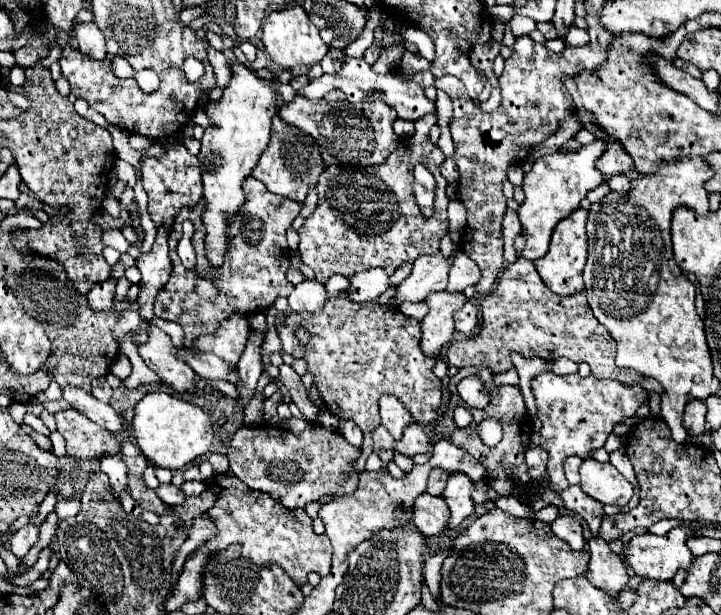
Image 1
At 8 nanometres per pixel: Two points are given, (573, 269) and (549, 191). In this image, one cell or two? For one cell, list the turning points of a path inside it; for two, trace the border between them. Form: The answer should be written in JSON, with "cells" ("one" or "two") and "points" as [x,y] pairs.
{"cells":"two","points":[[534,262],[537,259],[543,258],[547,254],[555,227],[563,219],[566,219],[573,211],[575,211],[575,209],[580,208]]}

